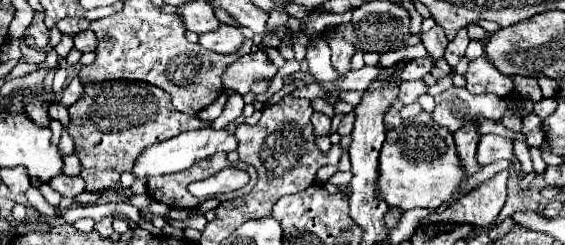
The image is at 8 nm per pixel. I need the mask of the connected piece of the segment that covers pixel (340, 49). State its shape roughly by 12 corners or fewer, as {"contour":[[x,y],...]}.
{"contour":[[342,38],[328,42],[332,48],[332,66],[346,74],[354,46]]}

